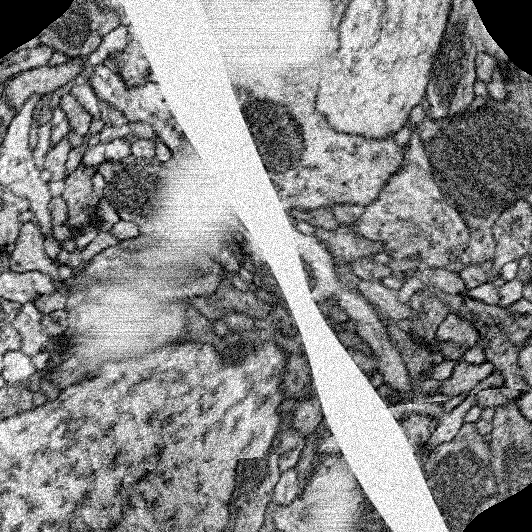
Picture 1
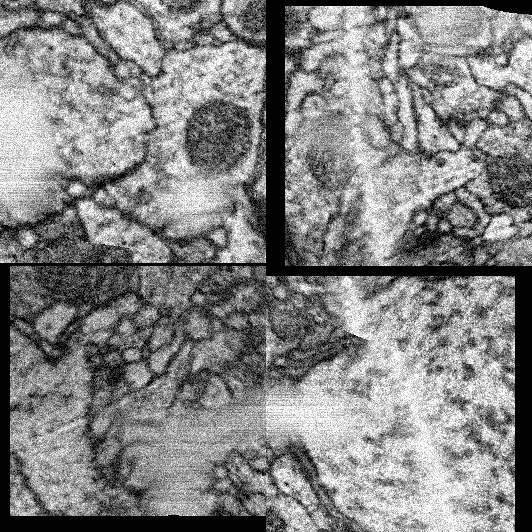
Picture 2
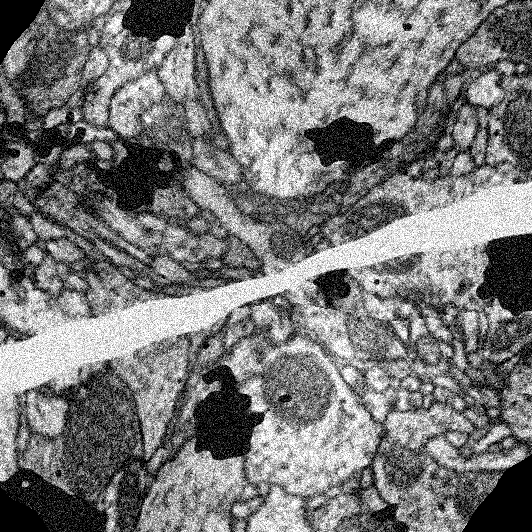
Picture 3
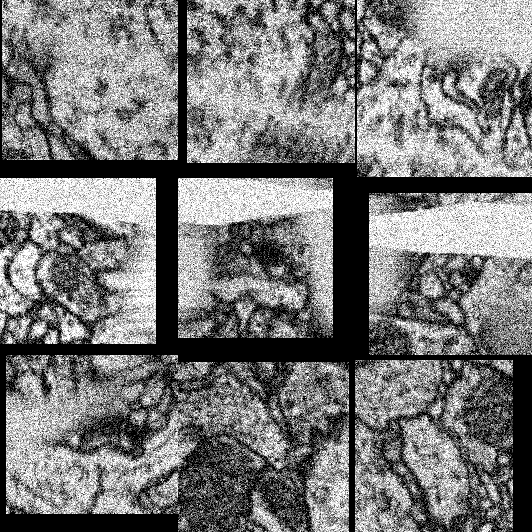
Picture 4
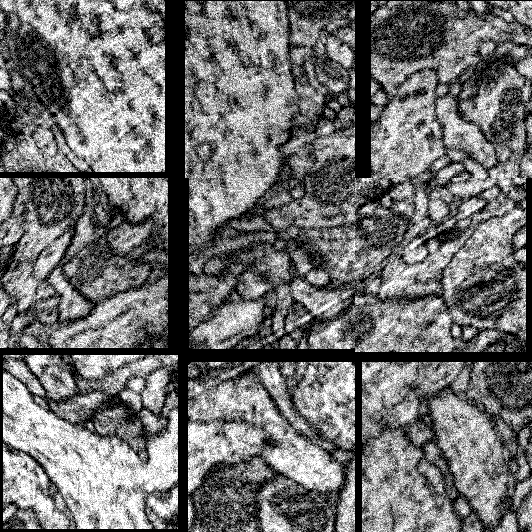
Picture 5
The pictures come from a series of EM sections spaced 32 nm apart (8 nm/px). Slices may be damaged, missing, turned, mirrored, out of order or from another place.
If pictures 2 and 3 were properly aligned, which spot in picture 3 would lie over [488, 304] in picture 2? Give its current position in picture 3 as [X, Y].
[456, 6]

